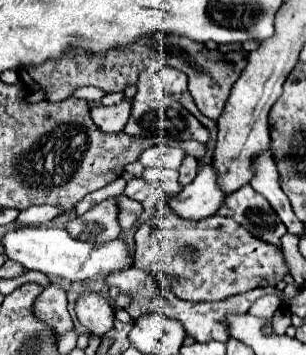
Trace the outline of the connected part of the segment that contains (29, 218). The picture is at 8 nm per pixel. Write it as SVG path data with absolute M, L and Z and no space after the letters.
M36 205L30 209L20 211L20 217L16 219L20 225L42 225L46 221L52 221L54 217L58 217L62 211L58 211L58 207L50 207L50 205Z

